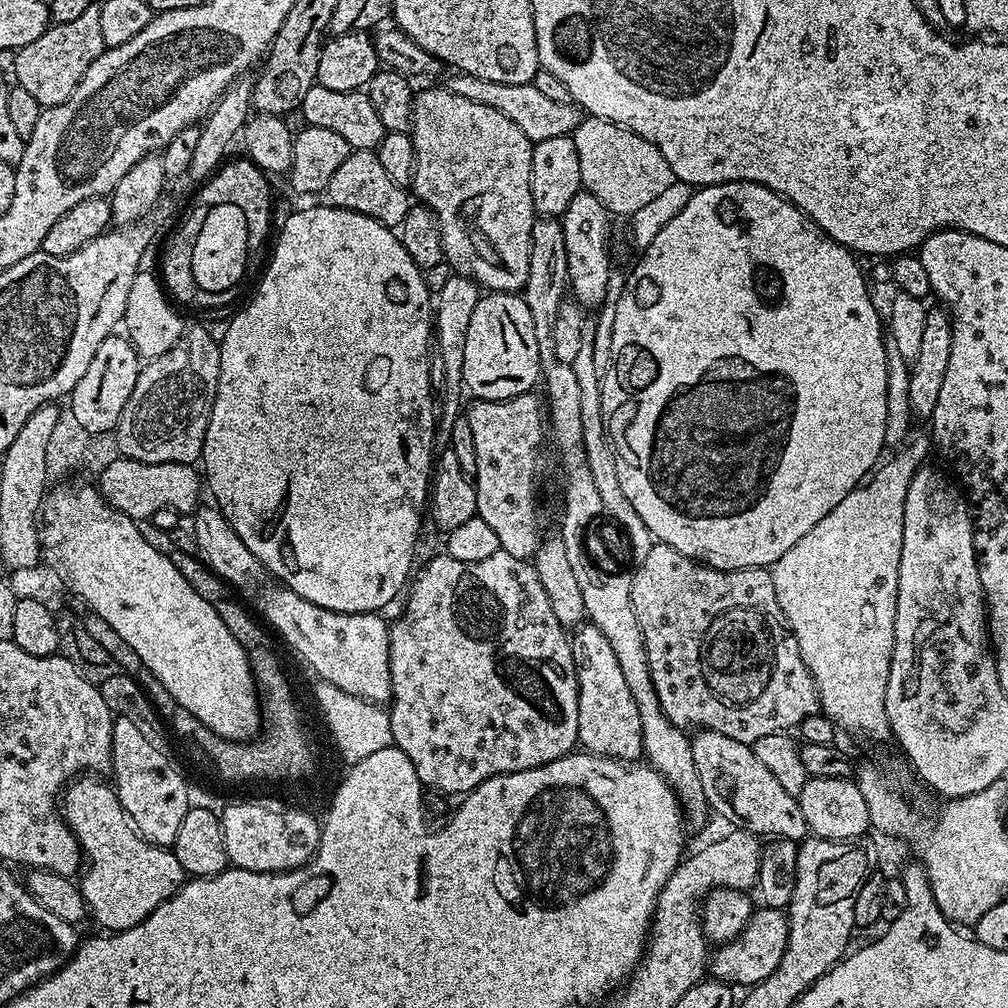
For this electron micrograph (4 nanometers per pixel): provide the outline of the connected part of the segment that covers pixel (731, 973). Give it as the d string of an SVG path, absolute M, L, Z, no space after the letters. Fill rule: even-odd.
M757 907L752 913L750 922L742 930L742 934L738 934L736 940L719 945L711 953L711 975L729 986L760 984L766 978L770 978L770 974L774 974L774 970L778 970L778 966L782 962L782 954L786 954L787 941L787 915L778 908Z

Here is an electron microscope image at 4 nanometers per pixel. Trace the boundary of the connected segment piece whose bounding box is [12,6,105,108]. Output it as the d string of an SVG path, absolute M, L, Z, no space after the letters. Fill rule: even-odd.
M93 6L90 10L86 10L81 14L80 17L74 18L74 22L62 22L61 24L52 24L44 33L42 38L37 38L35 42L30 42L30 46L22 46L21 48L15 49L14 56L16 56L16 61L13 62L12 68L16 71L15 83L22 90L26 90L31 94L33 98L38 98L38 102L44 108L53 108L56 104L61 104L66 102L66 98L70 98L70 94L74 94L74 90L78 86L78 82L82 82L82 78L86 74L86 70L90 70L90 64L94 62L101 54L103 54L105 46L102 42L102 29L98 23L98 16L100 14L99 7Z

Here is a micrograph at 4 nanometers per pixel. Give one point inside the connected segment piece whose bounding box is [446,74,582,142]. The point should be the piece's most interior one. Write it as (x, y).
(538, 117)

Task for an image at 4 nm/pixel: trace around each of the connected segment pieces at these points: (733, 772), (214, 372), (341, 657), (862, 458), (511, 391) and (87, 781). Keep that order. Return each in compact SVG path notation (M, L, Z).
M709 728L697 731L695 735L691 737L692 753L694 754L694 770L698 770L698 779L702 782L702 794L706 794L708 807L715 815L717 812L722 819L729 820L732 823L729 825L735 826L737 829L745 832L751 832L757 838L779 838L781 840L794 840L799 842L809 835L808 823L806 822L806 817L802 815L802 806L800 805L799 799L790 794L786 794L786 789L779 784L778 778L774 778L774 774L770 774L769 768L760 761L758 754L754 754L754 750L750 744L734 742L734 738L726 738L726 734L718 734Z
M200 324L193 328L185 327L172 349L149 359L141 367L138 382L134 382L134 394L130 394L130 402L126 402L126 410L122 410L122 418L114 429L119 455L147 464L174 462L195 465L204 454L206 426L210 426L219 377L220 340L212 337Z
M283 586L268 588L260 596L260 612L268 619L267 627L277 637L281 636L314 671L319 679L332 683L346 694L356 695L372 704L384 706L392 698L392 679L390 678L390 638L389 621L383 620L380 612L335 612L322 606L314 606L306 598L294 594L294 590Z
M739 180L729 184L709 184L700 186L693 191L690 202L678 210L675 218L670 218L666 226L650 242L648 248L639 253L640 261L636 269L624 281L624 289L616 303L614 310L614 334L612 335L612 365L610 370L602 377L600 393L602 394L602 414L604 423L608 429L608 439L612 441L612 453L616 456L618 466L618 482L622 485L622 494L630 498L630 506L638 510L638 518L646 522L648 529L659 543L670 546L682 554L686 554L691 560L697 560L700 564L707 564L709 568L717 568L723 572L730 570L742 570L743 568L768 568L798 542L798 538L810 534L846 494L850 494L855 488L859 488L862 481L877 467L881 459L880 451L885 451L884 435L886 434L886 350L884 349L885 329L882 327L882 316L868 293L868 284L864 281L864 272L855 255L844 245L830 238L820 227L810 219L802 210L798 210L791 202L785 200L777 192L771 192L766 186Z
M488 292L481 295L478 306L474 306L474 315L470 317L470 330L466 330L466 358L462 358L462 374L464 375L463 387L468 388L477 400L509 400L521 396L535 389L536 379L540 376L542 361L538 354L538 338L534 338L534 321L530 319L530 310L526 306L523 295L514 292Z
M84 774L71 781L62 796L62 815L86 853L86 867L82 872L84 880L81 879L79 885L80 893L88 903L91 919L96 919L104 927L101 929L109 933L125 932L128 928L138 926L138 922L145 920L153 910L175 895L186 882L186 873L171 847L159 848L157 844L149 844L137 832L132 819L120 805L115 787L111 783L103 784L100 780L103 779Z

